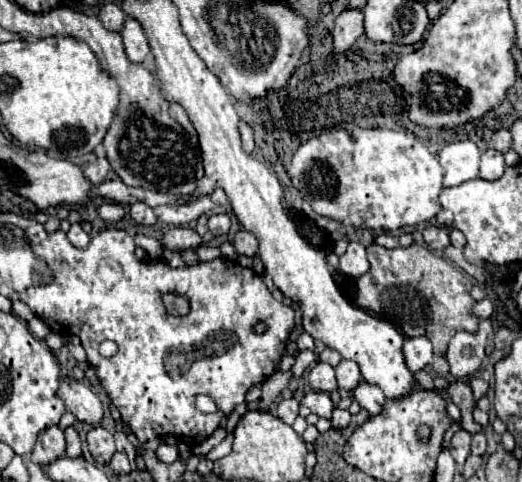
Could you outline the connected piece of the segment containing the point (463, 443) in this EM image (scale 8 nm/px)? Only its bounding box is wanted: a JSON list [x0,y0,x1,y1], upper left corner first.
[450,429,470,465]

